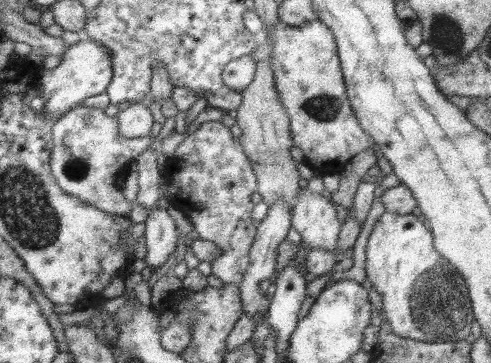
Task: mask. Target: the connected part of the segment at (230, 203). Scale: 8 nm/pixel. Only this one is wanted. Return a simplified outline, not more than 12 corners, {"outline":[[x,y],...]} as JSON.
{"outline":[[231,127],[195,128],[168,159],[170,202],[243,281],[258,179]]}

